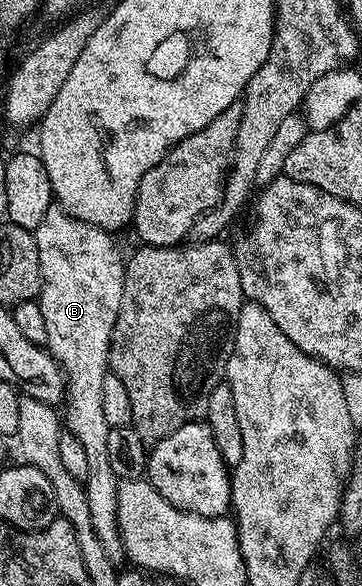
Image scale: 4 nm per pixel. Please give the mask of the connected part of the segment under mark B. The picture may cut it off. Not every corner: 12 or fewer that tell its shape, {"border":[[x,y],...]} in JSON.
{"border":[[54,204],[33,231],[63,426],[91,528],[126,561],[103,380],[123,300],[114,235]]}

